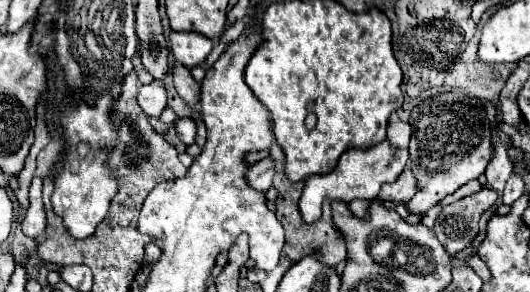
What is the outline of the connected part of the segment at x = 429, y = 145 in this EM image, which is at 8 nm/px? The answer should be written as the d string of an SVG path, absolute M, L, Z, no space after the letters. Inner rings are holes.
M450 91L438 97L430 97L416 105L410 115L412 139L410 139L410 169L416 177L418 193L406 203L408 213L424 217L430 207L452 195L456 189L472 179L478 179L492 159L490 121L486 117L484 103Z

